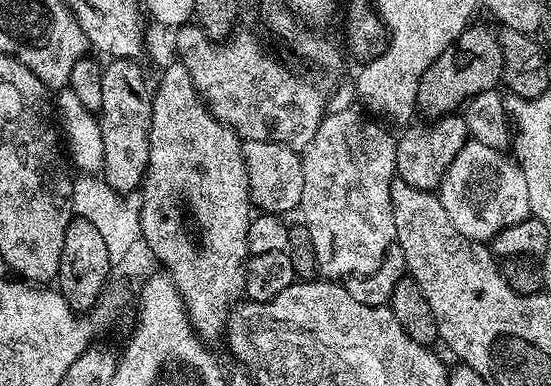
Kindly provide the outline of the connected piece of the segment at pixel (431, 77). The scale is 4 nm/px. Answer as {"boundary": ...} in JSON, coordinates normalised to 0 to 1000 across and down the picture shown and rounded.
{"boundary":[[[853,62],[782,174],[770,184],[753,259],[757,293],[768,295],[773,303],[768,308],[773,311],[804,306],[809,295],[826,293],[840,269],[851,267],[855,254],[880,246],[880,233],[889,233],[909,212],[911,137],[902,85],[882,67]]]}

